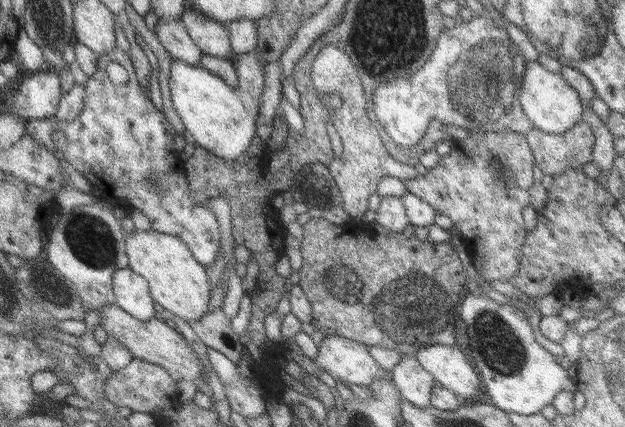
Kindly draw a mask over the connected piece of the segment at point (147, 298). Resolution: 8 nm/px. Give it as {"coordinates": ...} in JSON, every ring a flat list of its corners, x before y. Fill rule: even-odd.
{"coordinates":[[119,268,111,276,114,305,137,321,156,317,153,300,148,292,148,283,129,268]]}

